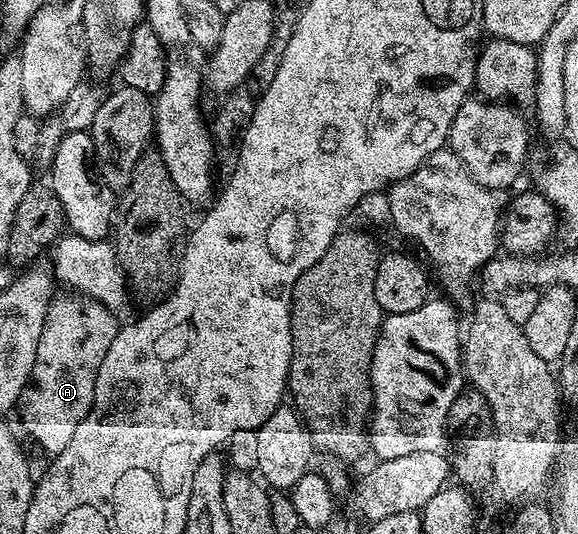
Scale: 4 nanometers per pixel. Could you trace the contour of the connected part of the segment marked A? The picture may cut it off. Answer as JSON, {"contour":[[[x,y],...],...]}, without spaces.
{"contour":[[[81,294],[65,295],[50,302],[35,365],[20,399],[22,420],[27,430],[49,454],[60,453],[68,446],[76,426],[80,426],[88,414],[100,362],[104,362],[104,354],[108,354],[108,346],[112,346],[112,338],[116,338],[120,327],[120,320],[114,317],[117,315],[99,300]]]}

